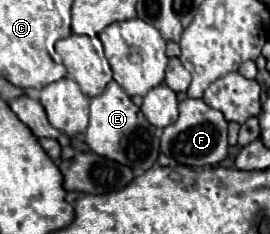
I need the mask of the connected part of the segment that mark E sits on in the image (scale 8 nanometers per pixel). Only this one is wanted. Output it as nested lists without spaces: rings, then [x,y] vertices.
[[[111,81],[99,97],[91,99],[91,119],[89,119],[85,143],[97,155],[131,167],[135,175],[143,175],[149,167],[157,163],[159,129],[153,127],[145,119],[143,111],[137,105],[133,105],[131,97],[115,81]]]

